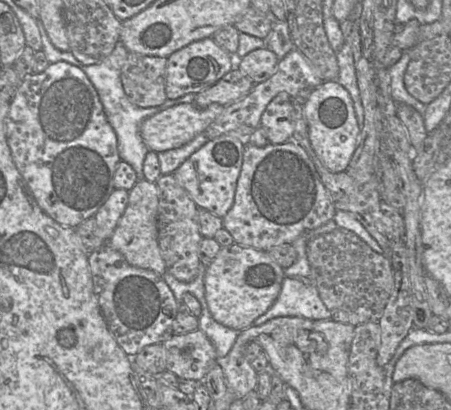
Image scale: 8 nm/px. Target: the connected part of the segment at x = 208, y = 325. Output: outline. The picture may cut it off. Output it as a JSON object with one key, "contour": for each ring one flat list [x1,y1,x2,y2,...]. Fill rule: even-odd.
{"contour":[[207,301,201,304,199,316,199,330,201,330,213,344,217,359,224,359,232,349,239,332,215,321,209,311]]}

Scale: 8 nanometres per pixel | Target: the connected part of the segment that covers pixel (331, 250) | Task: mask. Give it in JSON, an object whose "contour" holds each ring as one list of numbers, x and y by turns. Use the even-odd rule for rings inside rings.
{"contour":[[336,227,331,232,311,239,306,245,306,253,320,298,330,311,331,319,353,326,379,321,394,286,394,275,389,256,375,252,355,233,341,227]]}

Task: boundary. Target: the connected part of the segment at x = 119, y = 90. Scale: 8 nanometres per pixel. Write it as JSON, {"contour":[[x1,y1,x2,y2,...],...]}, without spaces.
{"contour":[[37,19,36,23,41,36,42,51,46,55,46,58,50,62,50,64,59,61,68,62,74,66,79,67,91,81,102,103,105,115,117,136,118,152,120,159,128,163,134,169,138,180,143,179,143,162,146,157,146,154,150,150,143,142,143,139,140,134,140,126,142,122,146,118,153,116,154,114,157,114,172,106,179,105,182,103,194,103,194,98,196,94,186,94,177,99,167,98,164,103,159,106,149,108,138,107,132,104,127,99,122,86,121,69,126,61,129,51,126,49,126,47,121,41,118,41,113,51,99,63,84,65,74,57,71,51,61,51,55,48,49,40,49,37,45,31,44,25,41,20]]}

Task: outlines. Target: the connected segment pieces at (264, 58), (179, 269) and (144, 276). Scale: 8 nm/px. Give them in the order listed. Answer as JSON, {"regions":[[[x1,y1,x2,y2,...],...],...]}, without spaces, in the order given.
{"regions":[[[269,48,255,49,236,62,236,66,245,73,254,84,266,81,276,71,279,58]],[[173,174,162,175,155,182,158,190,158,245,165,262,166,271,178,281,189,283,199,272,199,231,198,207]],[[105,243,88,255,94,294,103,319,118,346,130,358,144,347,169,340,179,304,163,277,130,265,121,253]]]}

